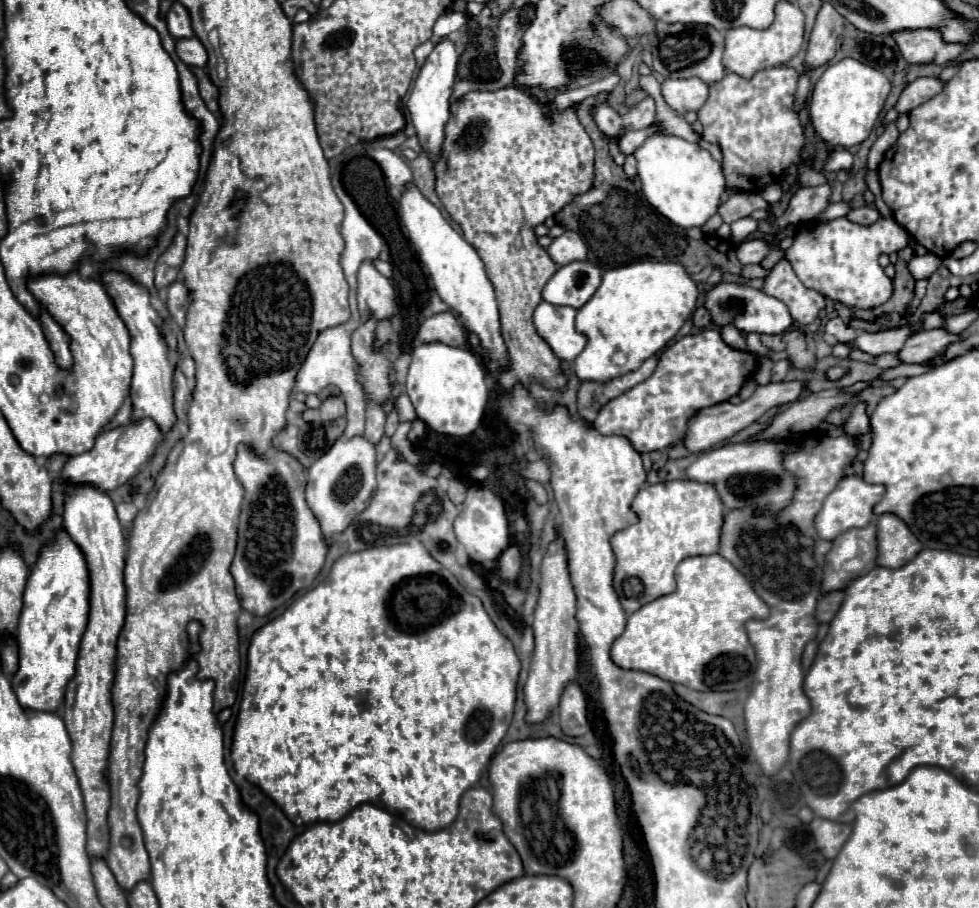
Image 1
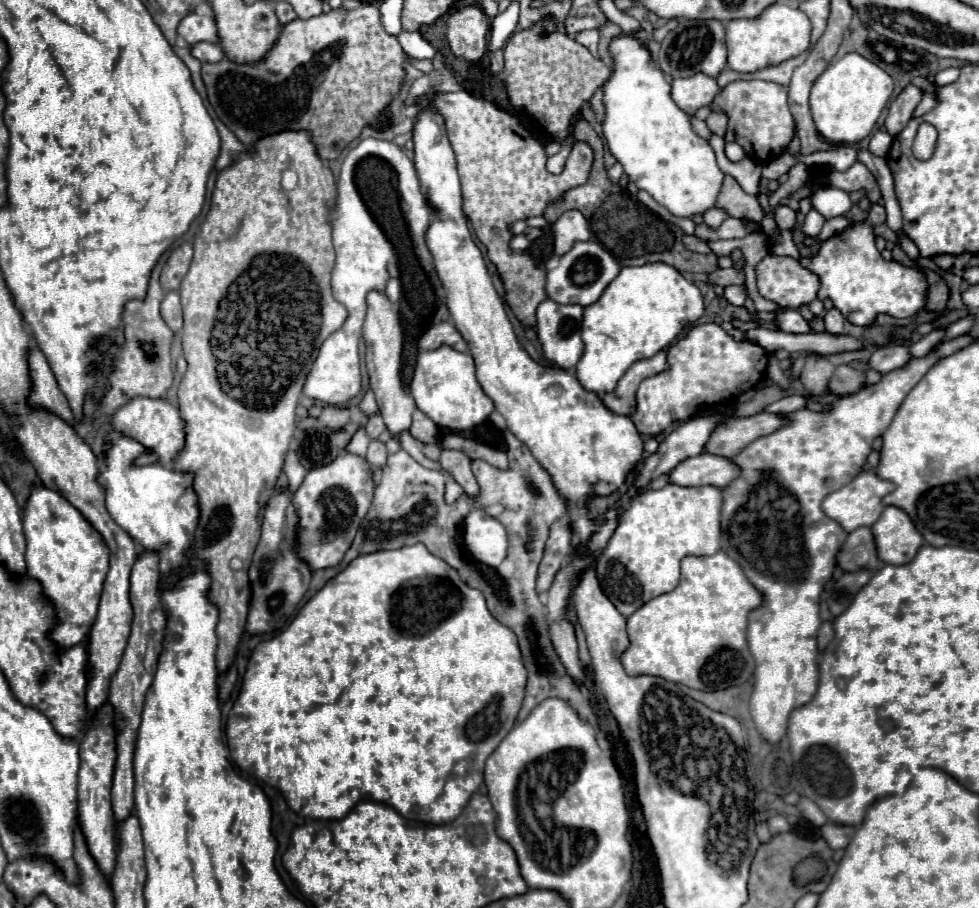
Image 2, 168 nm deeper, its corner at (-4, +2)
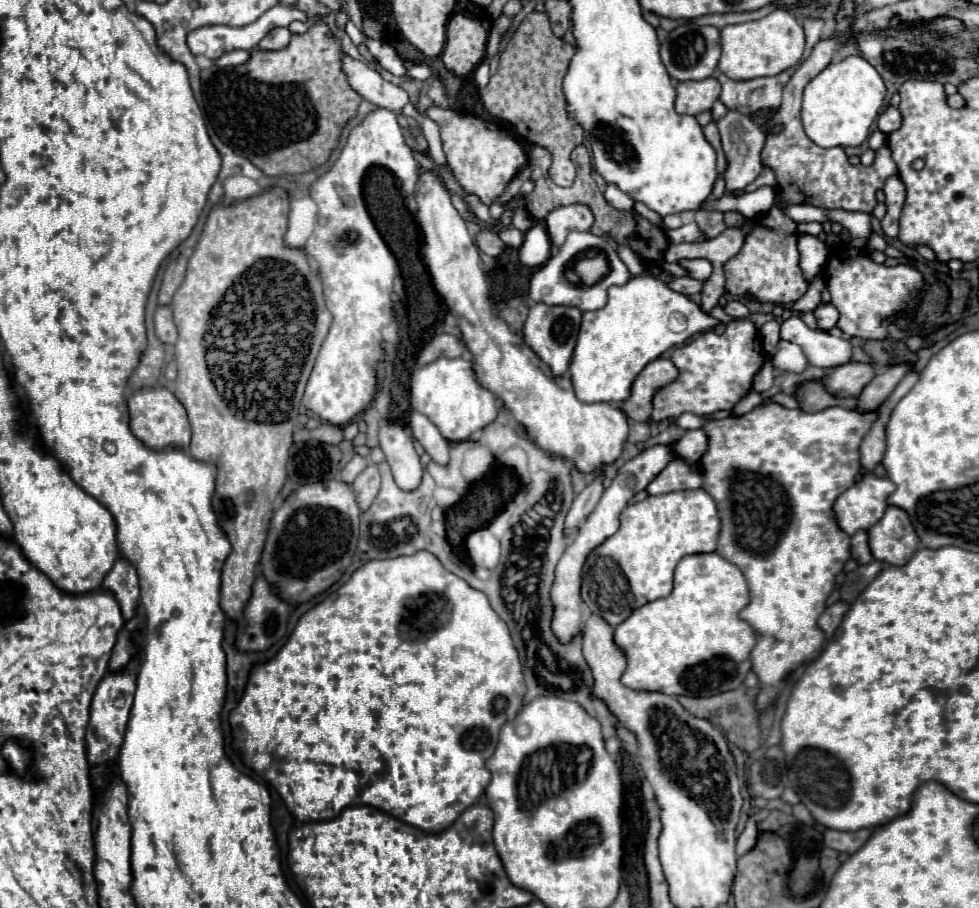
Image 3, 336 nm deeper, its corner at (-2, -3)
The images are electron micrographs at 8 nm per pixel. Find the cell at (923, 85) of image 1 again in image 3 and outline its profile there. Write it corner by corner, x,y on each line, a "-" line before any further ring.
890,105
890,107
880,115
880,119
878,119
878,129
884,131
886,135
898,131
900,125
902,125
902,115
900,115
898,107
892,107
892,105

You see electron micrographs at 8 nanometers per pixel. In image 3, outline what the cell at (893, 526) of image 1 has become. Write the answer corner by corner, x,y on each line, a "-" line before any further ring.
888,507
884,517
868,529
868,543
874,559
888,565
906,565
920,547
908,513
900,507

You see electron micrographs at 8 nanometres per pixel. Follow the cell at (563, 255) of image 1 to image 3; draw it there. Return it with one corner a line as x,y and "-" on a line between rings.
586,205
558,207
546,217
548,235
554,247
562,247
570,231
590,231
592,223
594,223
592,211

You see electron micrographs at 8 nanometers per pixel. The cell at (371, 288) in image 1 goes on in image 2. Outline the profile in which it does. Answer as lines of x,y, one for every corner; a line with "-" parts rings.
370,292
368,294
368,314
364,322
364,340
366,340
366,368
370,376
370,388
376,394
380,416
384,418
386,430
392,438
398,440
402,432
410,430
412,412
416,410
416,402
410,392
402,386
400,380
400,362
402,362
402,326
398,312
386,298
386,294

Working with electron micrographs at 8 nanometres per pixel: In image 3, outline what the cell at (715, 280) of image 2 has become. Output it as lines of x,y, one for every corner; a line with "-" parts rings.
676,277
670,287
682,295
694,295
694,293
700,293
702,287
704,287
704,281
698,281
698,279
692,279
692,277

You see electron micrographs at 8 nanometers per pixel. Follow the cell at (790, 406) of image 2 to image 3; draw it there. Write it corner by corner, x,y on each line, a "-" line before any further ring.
684,413
682,417
678,417
678,425
684,427
684,429
698,429
704,423
708,423
708,419
698,417
698,415
692,415
692,413

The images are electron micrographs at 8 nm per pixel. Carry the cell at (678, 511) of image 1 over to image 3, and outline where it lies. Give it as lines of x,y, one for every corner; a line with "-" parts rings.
688,489
688,491
646,497
640,503
628,505
620,517
620,529
612,537
608,537
598,549
594,549
594,553
590,553
584,565
582,599
586,601
592,613
598,613
602,619
606,619
610,625
616,627
618,623
628,619
630,613
636,611
638,607
654,599
668,597
672,591
672,573
676,563
684,555
716,551
718,533
720,533
718,509
714,499
704,489
694,489
694,491

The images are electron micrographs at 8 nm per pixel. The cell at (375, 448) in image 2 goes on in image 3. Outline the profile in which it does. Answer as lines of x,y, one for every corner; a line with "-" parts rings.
370,463
358,477
356,481
352,483
354,485
354,491
356,491
356,497
358,497
358,503
360,503
360,509
364,511
372,499
376,497
378,489
380,489
380,471
374,463

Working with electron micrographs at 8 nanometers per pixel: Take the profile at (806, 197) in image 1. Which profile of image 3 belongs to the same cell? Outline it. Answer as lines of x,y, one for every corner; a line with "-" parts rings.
688,223
682,225
680,229
674,231
666,231
670,243
698,243
698,241
706,241
706,233
698,227
698,223

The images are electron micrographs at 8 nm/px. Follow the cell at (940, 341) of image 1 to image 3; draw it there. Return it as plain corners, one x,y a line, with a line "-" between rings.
846,363
834,369
832,375
824,377
824,385
836,397
860,395
860,391
872,381
876,367
872,363

